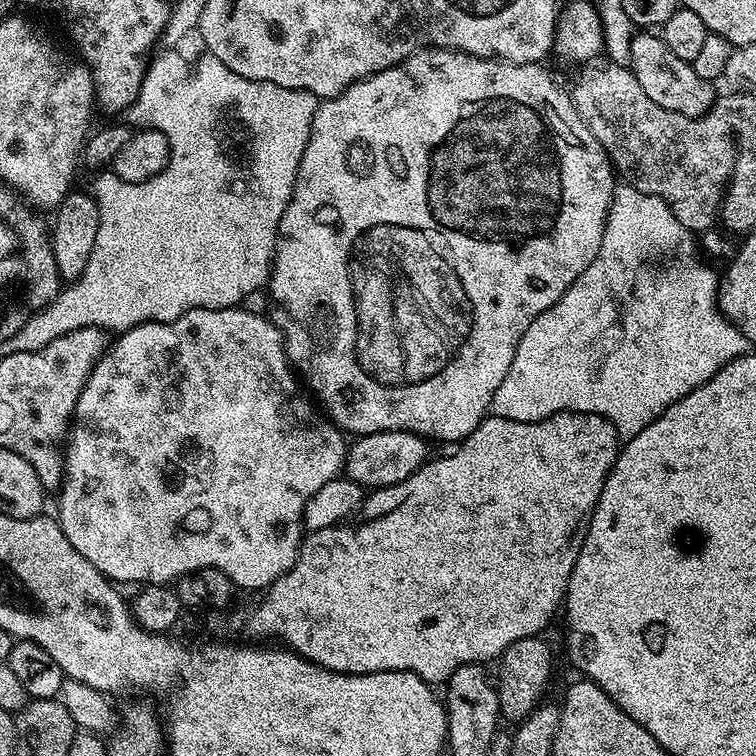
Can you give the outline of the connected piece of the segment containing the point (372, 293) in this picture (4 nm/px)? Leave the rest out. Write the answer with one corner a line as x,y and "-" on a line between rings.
422,48
419,52
414,52
406,57
401,64
375,72
373,76
368,76
365,80
358,80
346,90
338,93
337,96
321,99
316,105
314,122
310,130
310,142
302,154
296,184
292,187
292,201
286,206
286,210
282,214
282,222
278,226
276,256
272,259
272,275
269,276
266,285
266,292
272,295
270,319
282,334
289,364
294,366
295,371
302,377
303,383
307,387
308,384
312,387
311,395
318,401
319,407
323,409
328,419
345,434
357,437
369,436
375,432
413,432
432,442
435,440
453,440
453,442
465,440
489,415
494,394
498,390
498,386
502,386
502,382
514,362
518,342
522,338
522,334
526,334
530,322
534,322
534,318
538,318
538,314
550,310
550,306
554,306
554,302
558,302
558,298
562,298
562,294
566,294
566,290
576,281
578,274
582,274
582,270
586,270
586,266
590,266
590,262
594,262
594,258
598,254
598,246
602,246
608,211
612,209
612,197
618,188
615,179
617,180
617,177
614,175
612,161
602,150
598,138
594,138
594,134
590,134
586,122
582,122
571,95
565,89
563,92
552,81
551,74
540,64
506,64
502,60
485,60
483,56
453,52
451,48

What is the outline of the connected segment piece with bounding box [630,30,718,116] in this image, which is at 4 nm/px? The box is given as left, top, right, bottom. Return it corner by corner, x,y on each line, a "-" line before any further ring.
640,30
633,35
630,67
634,78
638,78
638,86
642,86
642,94
646,94
646,98
651,98
653,102
658,102
662,110
674,110
674,114
701,116
706,114
716,101
718,92
717,89
712,89
715,88
713,81
698,78
691,62
677,58
670,46
666,46
666,42
651,31

